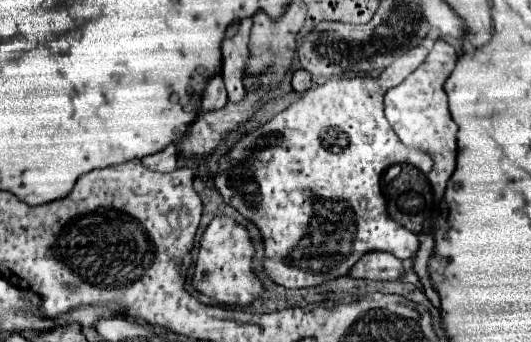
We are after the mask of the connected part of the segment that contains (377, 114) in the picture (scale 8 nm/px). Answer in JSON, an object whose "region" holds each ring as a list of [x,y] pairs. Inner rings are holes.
{"region":[[[417,47],[401,55],[377,79],[331,79],[325,85],[317,85],[315,89],[303,93],[303,97],[289,105],[285,111],[277,113],[277,117],[243,135],[227,153],[221,155],[213,183],[223,195],[225,203],[233,205],[247,219],[259,225],[265,239],[265,271],[275,283],[287,289],[317,287],[329,283],[331,279],[345,277],[349,269],[369,251],[387,251],[399,259],[407,259],[417,253],[419,237],[399,227],[387,215],[387,205],[381,195],[379,179],[387,167],[397,163],[411,163],[421,173],[429,173],[433,161],[427,153],[407,149],[399,141],[397,133],[383,115],[385,91],[381,89],[379,81],[387,81],[383,79],[383,75],[391,75],[391,81],[403,81],[405,71],[407,75],[413,73],[415,67],[425,59],[425,55],[427,49]],[[315,197],[317,223],[313,223],[311,219]]]}

